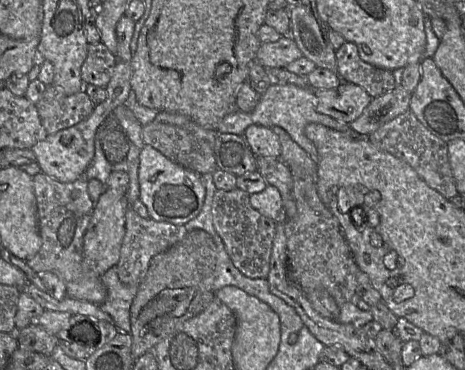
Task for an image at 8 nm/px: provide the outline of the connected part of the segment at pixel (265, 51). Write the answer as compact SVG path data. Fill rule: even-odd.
M282 36L276 42L261 43L256 59L265 68L283 68L302 57L296 43L290 37Z

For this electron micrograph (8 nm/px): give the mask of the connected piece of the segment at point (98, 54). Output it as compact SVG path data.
M88 44L87 57L81 67L81 78L85 84L106 87L117 63L117 57L105 44Z

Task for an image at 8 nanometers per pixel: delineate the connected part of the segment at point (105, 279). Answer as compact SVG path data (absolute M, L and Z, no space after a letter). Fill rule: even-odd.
M115 266L105 271L100 279L107 291L106 299L100 308L111 316L112 323L119 332L130 334L130 306L138 286L123 284L119 280Z

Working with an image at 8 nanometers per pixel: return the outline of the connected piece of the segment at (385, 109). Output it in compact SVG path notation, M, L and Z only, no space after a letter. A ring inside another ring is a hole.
M397 85L392 91L372 98L363 113L349 123L350 128L359 134L369 135L409 111L411 94L403 85Z

